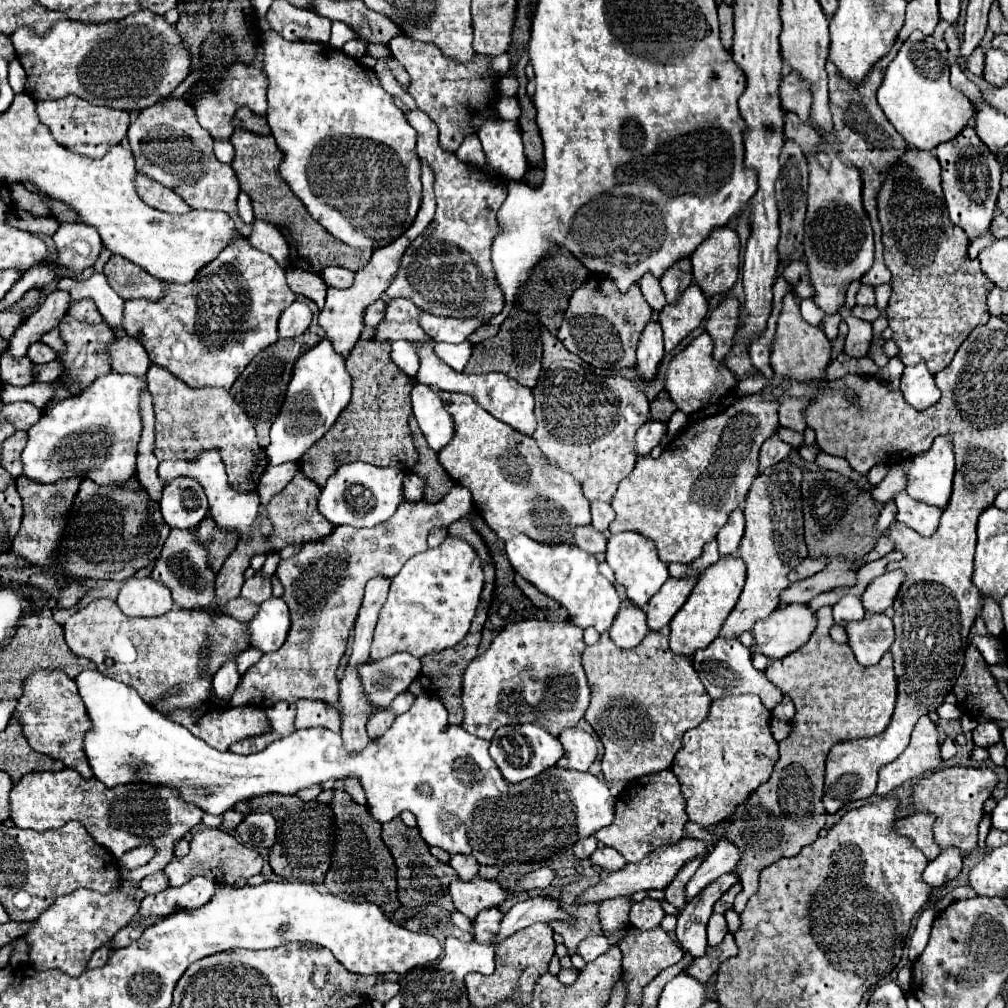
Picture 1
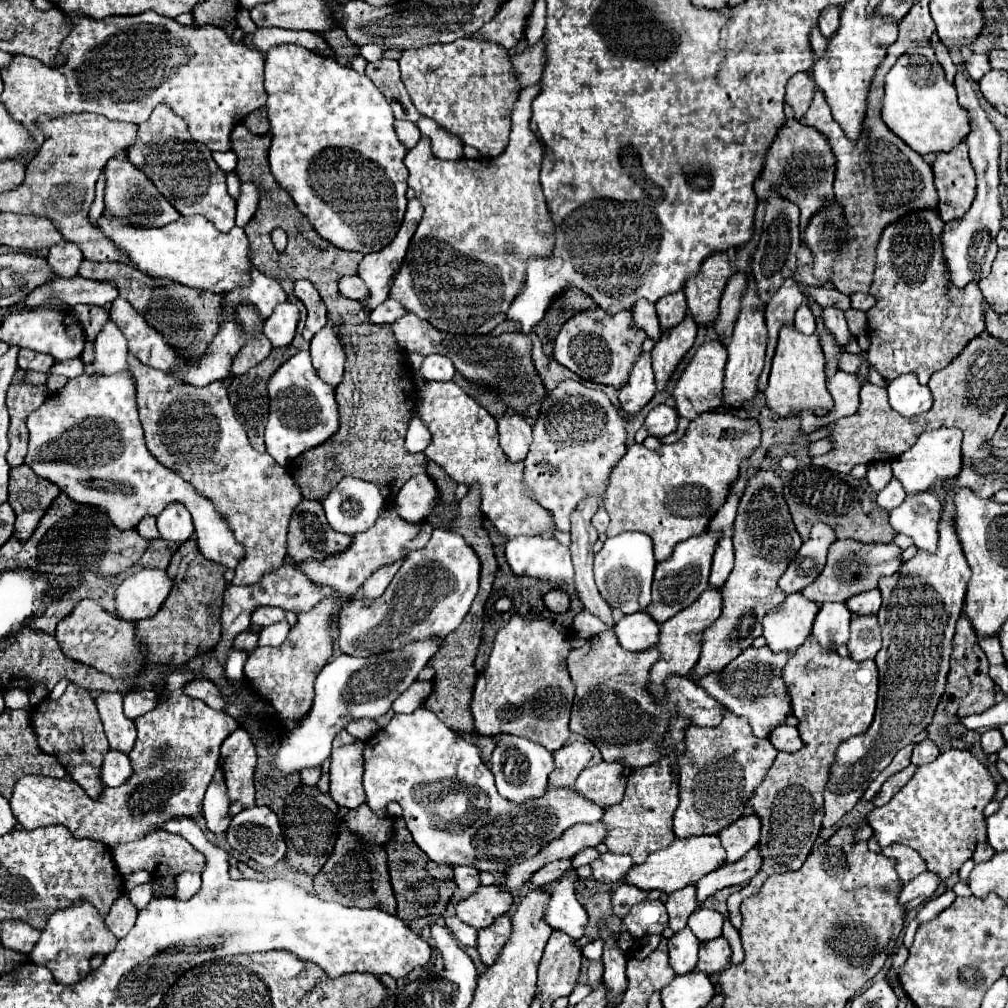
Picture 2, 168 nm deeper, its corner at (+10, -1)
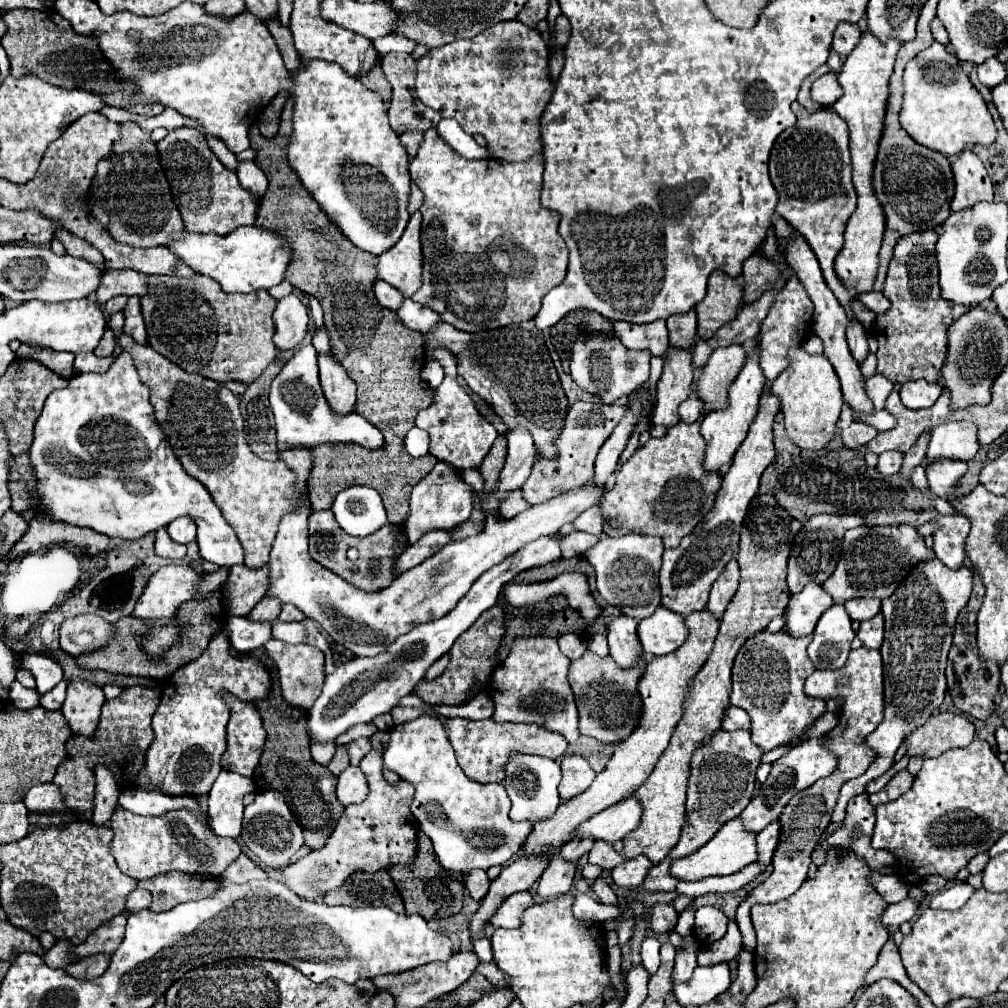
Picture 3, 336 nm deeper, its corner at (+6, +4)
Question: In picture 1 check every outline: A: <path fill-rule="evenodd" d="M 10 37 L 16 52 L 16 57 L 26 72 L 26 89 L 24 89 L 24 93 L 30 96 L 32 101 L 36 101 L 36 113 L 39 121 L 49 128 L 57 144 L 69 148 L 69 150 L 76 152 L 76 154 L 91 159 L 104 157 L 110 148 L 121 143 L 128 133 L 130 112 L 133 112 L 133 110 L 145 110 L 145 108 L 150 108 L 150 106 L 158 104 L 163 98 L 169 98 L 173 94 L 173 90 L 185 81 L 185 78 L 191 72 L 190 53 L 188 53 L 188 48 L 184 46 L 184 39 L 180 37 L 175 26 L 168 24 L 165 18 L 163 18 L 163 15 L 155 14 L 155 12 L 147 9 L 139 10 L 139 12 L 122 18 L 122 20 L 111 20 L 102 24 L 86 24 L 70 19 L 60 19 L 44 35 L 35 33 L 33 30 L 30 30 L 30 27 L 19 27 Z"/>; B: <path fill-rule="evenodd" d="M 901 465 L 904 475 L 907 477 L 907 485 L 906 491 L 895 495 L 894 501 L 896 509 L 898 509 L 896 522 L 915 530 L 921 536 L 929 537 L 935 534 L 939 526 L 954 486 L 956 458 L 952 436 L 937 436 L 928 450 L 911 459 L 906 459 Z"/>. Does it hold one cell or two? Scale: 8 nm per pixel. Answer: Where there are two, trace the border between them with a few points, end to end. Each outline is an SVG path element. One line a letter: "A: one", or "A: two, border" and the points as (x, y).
A: two, border (36, 101), (44, 98), (60, 98), (72, 94), (95, 105), (122, 109), (128, 113)
B: two, border (906, 490), (912, 497), (932, 505), (937, 505), (943, 509)

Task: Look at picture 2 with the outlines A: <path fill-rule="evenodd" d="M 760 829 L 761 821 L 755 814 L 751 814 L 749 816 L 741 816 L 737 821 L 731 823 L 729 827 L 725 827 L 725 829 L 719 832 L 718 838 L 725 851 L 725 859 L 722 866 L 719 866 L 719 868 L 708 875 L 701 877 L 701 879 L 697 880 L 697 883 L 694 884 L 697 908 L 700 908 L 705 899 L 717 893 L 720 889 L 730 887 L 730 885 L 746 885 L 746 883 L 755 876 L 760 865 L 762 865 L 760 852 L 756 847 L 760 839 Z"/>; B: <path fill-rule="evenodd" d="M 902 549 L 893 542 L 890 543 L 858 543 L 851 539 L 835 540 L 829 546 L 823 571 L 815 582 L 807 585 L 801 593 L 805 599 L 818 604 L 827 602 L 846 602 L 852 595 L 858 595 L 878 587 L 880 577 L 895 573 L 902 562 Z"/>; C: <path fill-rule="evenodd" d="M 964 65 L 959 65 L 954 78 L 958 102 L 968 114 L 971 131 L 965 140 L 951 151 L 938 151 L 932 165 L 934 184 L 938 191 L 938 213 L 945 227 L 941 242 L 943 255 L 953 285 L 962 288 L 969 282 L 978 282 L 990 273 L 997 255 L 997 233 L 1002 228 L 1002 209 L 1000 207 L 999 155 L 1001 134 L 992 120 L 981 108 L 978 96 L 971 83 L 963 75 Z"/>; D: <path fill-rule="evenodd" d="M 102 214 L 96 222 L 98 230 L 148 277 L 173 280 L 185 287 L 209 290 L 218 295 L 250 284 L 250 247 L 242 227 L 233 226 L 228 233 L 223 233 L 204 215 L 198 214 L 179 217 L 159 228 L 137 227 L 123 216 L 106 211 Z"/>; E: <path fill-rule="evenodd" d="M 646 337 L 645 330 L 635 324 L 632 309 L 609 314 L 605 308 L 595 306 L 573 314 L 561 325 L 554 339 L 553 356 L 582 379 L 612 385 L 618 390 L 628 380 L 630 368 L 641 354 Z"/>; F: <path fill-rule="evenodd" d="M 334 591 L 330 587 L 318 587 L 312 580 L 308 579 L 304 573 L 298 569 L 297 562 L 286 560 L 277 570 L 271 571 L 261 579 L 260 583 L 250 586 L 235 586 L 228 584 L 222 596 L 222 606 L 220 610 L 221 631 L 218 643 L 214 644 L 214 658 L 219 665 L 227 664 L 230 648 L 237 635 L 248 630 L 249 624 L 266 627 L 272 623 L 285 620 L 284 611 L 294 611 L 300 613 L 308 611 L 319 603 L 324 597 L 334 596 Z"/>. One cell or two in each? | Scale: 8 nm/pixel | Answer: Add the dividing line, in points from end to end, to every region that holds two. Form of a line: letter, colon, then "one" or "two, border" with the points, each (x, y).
A: two, border (755, 845), (736, 862), (722, 866)
B: one
C: two, border (965, 140), (975, 176), (975, 192), (966, 212), (959, 218), (945, 223)
D: one
E: one
F: two, border (284, 610), (279, 606), (259, 605), (249, 614), (250, 623)

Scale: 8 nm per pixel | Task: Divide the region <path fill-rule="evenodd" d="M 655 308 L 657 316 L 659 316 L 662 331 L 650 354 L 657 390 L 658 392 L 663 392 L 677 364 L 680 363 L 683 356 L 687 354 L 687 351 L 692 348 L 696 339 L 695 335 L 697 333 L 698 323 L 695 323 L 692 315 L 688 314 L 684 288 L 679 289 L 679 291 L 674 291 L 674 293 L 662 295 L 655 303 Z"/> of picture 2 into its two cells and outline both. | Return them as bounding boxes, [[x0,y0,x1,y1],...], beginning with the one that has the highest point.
[[655,288,688,329],[650,314,698,392]]

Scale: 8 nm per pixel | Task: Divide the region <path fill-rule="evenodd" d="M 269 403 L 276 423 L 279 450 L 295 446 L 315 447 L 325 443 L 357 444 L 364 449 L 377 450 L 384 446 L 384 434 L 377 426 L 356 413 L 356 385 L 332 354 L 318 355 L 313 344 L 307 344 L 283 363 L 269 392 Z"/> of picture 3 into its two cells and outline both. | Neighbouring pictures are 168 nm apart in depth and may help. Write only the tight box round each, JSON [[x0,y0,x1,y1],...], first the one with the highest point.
[[269,344,384,450],[318,354,356,417]]

